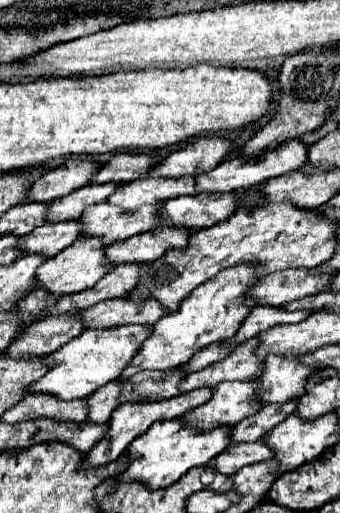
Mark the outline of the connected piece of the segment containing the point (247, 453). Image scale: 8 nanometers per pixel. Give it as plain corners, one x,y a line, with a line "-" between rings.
258,440
252,444
240,442
240,444
232,444
228,450
224,450
224,454
218,454
218,458
210,462
210,466
226,476
234,476
240,468
270,460
272,456
274,456
274,452
264,440

